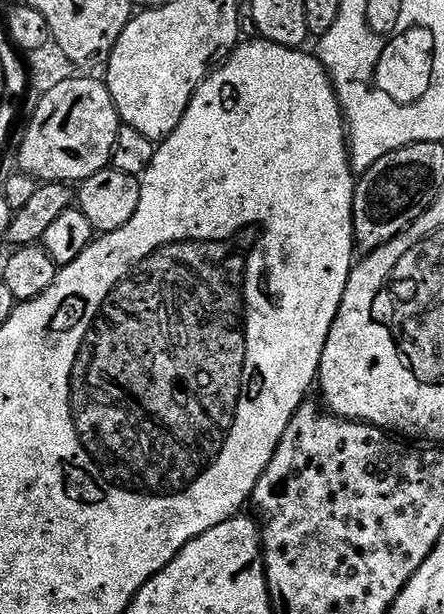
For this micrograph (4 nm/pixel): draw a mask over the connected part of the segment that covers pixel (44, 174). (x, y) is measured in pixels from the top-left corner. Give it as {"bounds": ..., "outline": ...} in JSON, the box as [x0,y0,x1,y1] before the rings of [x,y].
{"bounds":[17,79,122,185],"outline":[[[76,79],[67,87],[41,96],[39,100],[40,106],[36,109],[36,118],[29,123],[28,134],[25,135],[18,149],[19,169],[17,170],[23,176],[43,184],[76,185],[113,164],[116,140],[120,138],[122,122],[112,94],[108,92],[108,86],[103,80]]]}

